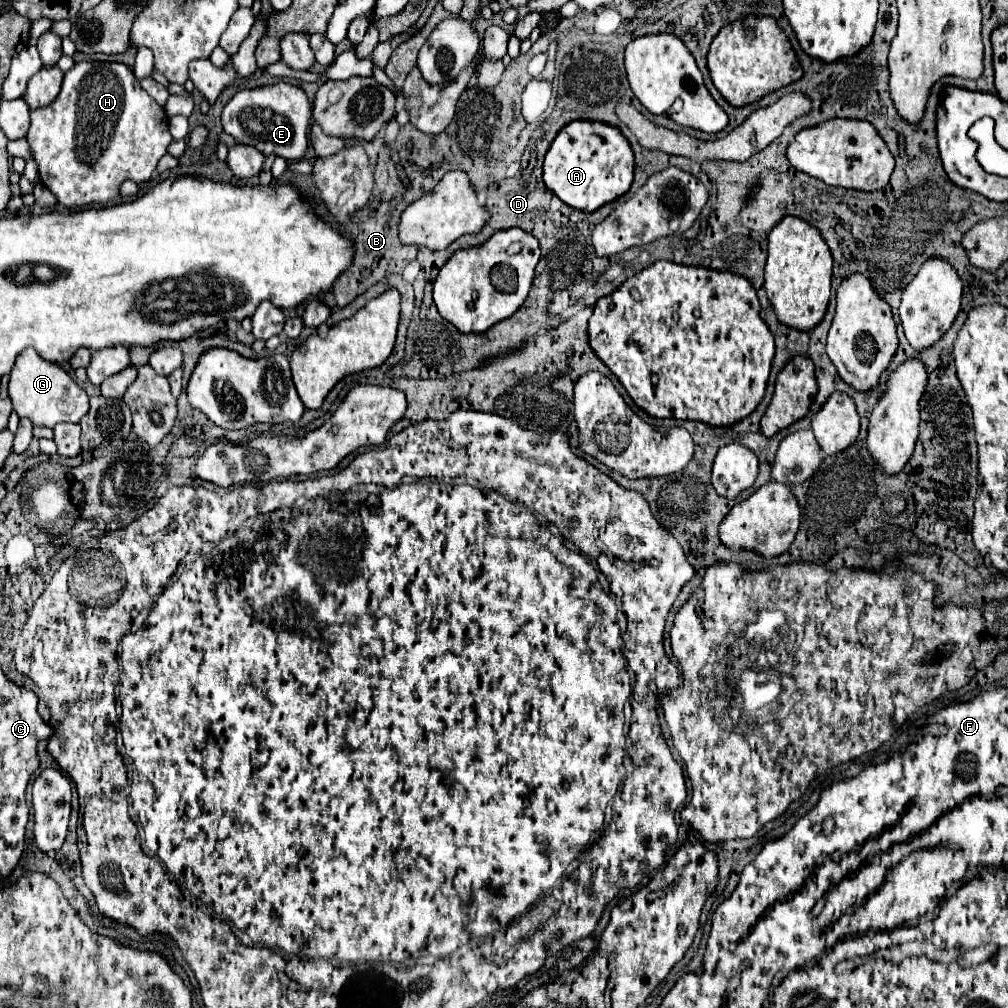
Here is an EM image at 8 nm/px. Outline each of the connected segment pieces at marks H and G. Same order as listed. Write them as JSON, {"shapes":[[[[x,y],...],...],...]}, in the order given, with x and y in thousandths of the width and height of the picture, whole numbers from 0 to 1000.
{"shapes":[[[[77,62],[77,63],[73,63],[73,67],[63,73],[63,81],[62,81],[62,89],[60,89],[58,97],[50,105],[38,107],[30,113],[30,127],[28,127],[26,139],[32,147],[34,159],[38,163],[38,173],[40,173],[42,185],[46,185],[58,196],[58,202],[63,204],[63,206],[81,206],[81,204],[87,204],[87,202],[107,202],[109,198],[117,196],[121,181],[125,181],[125,179],[131,179],[135,183],[147,181],[151,171],[155,169],[155,163],[159,161],[159,157],[167,151],[167,145],[171,143],[171,135],[169,135],[169,129],[167,129],[167,115],[165,115],[163,107],[157,105],[151,99],[151,95],[147,95],[139,87],[139,81],[133,77],[131,69],[125,63],[117,63],[117,62]]],[[[32,345],[18,353],[10,371],[8,391],[16,411],[20,415],[32,417],[34,423],[54,425],[60,419],[79,419],[79,415],[87,409],[87,393],[75,381],[75,377],[58,361],[40,355]]]]}

